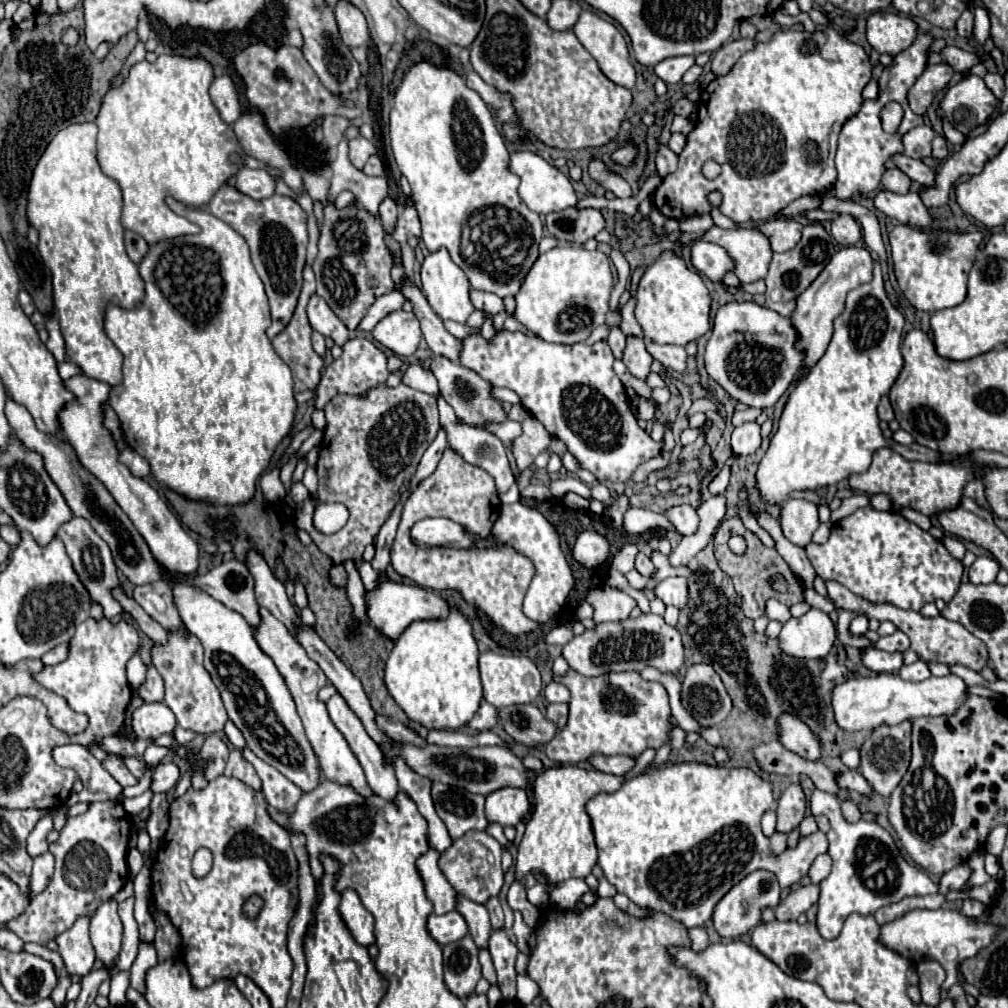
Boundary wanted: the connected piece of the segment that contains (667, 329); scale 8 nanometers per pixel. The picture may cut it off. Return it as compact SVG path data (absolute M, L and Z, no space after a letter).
M665 252L643 274L637 288L635 318L643 328L643 336L657 344L679 344L699 340L709 330L709 290L699 274L691 272L685 262Z

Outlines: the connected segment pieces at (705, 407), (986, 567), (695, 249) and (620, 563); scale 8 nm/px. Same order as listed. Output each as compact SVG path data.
M707 398L694 400L690 409L686 413L686 417L692 416L698 412L706 413L707 411L715 411L718 413L721 404L718 401L712 402Z
M979 556L969 568L971 584L991 584L999 572L999 562L991 556Z
M699 240L691 246L691 264L711 282L721 282L723 274L733 270L733 260L725 252L725 248L705 240Z
M625 544L613 558L611 558L611 568L619 570L619 572L629 572L635 568L635 556L637 556L639 548L635 544Z

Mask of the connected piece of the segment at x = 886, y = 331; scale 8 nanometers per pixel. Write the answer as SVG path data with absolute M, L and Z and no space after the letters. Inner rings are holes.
M875 266L873 280L861 284L857 290L851 290L845 302L845 310L839 318L835 318L835 332L827 346L827 352L817 360L817 364L807 372L807 376L793 386L787 404L781 412L777 432L773 434L765 456L759 462L759 470L755 474L755 488L761 494L761 500L769 506L783 506L791 492L797 490L821 490L833 486L851 474L865 472L871 464L871 456L875 450L889 446L895 452L903 454L907 460L921 460L921 462L937 462L939 452L925 448L917 442L909 446L901 446L897 442L889 442L879 426L877 404L883 394L887 394L897 380L903 368L901 356L901 332L905 326L905 318L897 312L883 288L881 266Z

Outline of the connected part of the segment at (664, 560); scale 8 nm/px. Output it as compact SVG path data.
M652 551L651 560L657 571L655 576L645 584L645 590L653 590L653 588L655 588L661 580L665 580L667 576L675 576L675 574L681 574L681 576L685 576L685 578L691 576L691 572L689 572L687 566L683 566L683 568L673 568L673 566L669 564L669 558L663 556L659 551Z

